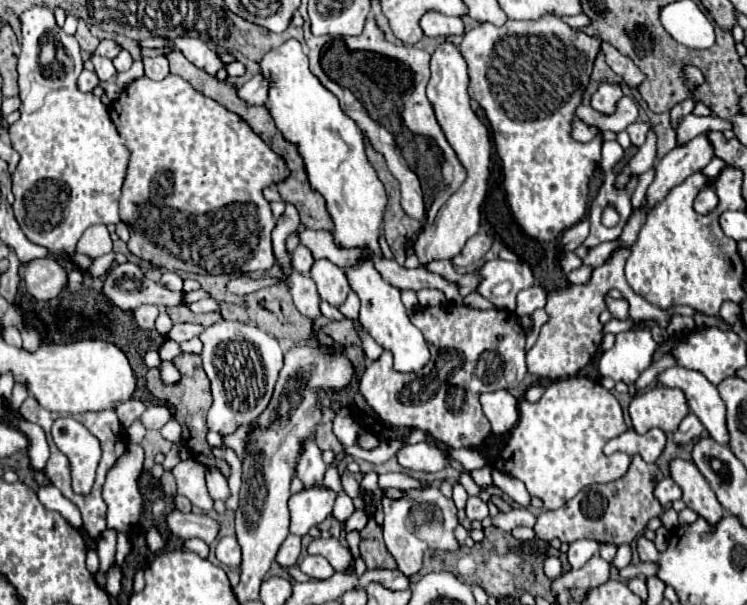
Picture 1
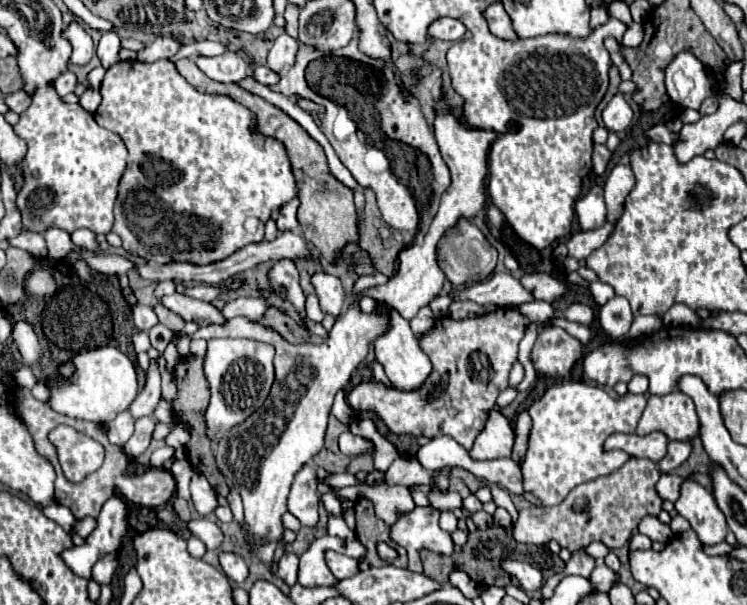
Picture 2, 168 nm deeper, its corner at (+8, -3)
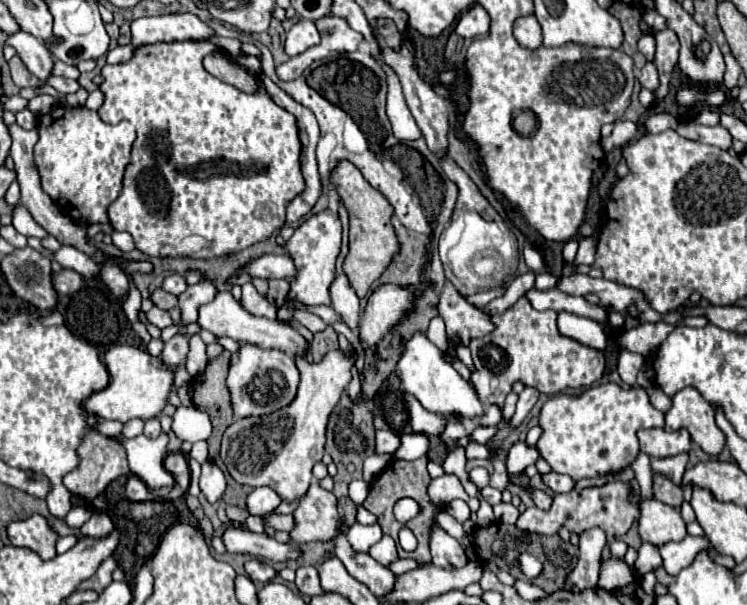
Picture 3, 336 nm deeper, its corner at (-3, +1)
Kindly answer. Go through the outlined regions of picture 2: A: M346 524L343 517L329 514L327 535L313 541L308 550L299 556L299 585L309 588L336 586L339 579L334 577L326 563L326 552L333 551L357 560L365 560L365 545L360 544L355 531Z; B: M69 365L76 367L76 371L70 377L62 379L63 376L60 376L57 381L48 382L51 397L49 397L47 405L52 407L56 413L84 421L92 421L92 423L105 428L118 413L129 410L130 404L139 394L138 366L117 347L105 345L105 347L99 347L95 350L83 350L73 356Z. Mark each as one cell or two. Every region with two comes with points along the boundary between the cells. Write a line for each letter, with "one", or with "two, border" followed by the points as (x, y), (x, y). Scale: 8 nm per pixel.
A: two, border (327, 534), (329, 533), (347, 540), (356, 540)
B: one

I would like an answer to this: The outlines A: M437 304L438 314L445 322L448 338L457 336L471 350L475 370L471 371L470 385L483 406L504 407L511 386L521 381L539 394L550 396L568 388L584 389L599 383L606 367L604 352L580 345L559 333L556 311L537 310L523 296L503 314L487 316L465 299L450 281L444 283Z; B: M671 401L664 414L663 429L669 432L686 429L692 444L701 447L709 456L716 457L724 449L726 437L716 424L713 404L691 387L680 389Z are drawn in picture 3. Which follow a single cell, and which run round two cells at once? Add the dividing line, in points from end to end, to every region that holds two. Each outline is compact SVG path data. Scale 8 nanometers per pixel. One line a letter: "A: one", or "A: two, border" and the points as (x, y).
A: two, border (490, 316), (489, 320), (493, 325), (492, 329), (483, 336), (474, 337), (468, 345)
B: one

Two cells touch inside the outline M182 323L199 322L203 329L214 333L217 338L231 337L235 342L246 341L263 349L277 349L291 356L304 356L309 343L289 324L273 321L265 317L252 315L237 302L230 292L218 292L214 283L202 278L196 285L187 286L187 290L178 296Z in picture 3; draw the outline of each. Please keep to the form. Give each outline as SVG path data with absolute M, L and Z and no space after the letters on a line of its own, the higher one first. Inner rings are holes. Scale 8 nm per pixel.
M202 278L196 285L187 286L187 290L178 296L182 323L198 322L198 308L211 301L218 289L214 283Z
M227 291L216 293L211 301L198 308L198 322L203 329L214 333L217 338L231 337L235 342L246 341L246 343L257 345L259 348L284 351L291 356L304 356L306 349L309 348L308 341L292 326L248 313L241 302L237 302L235 297Z

